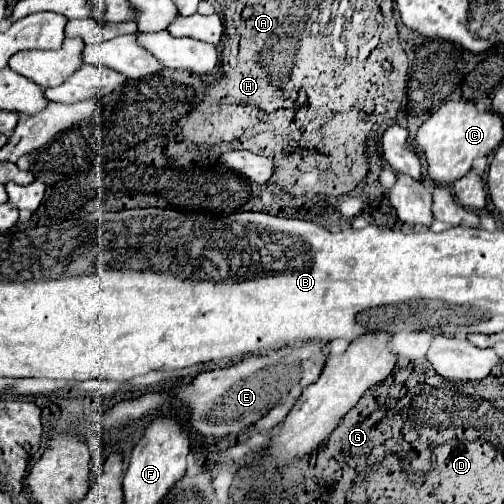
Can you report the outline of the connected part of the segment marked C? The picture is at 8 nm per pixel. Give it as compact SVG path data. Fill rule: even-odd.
M447 102L421 124L413 144L427 160L427 174L435 184L447 186L463 178L475 158L491 154L503 140L503 120L493 112L479 112L473 102Z

